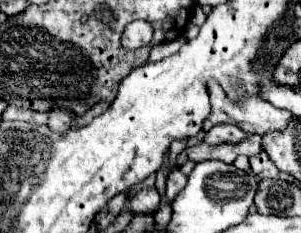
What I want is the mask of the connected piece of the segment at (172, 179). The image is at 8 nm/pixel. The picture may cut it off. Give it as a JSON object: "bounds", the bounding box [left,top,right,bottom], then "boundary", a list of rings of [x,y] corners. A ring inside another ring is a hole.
{"bounds":[167,167,187,199],"boundary":[[[177,167],[167,177],[167,199],[173,199],[175,197],[175,191],[181,191],[185,185],[187,185],[187,175],[183,175],[181,169]]]}

